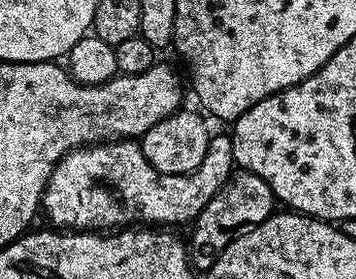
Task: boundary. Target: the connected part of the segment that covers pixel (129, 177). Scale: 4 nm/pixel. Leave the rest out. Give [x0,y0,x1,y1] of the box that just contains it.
[42,135,236,232]

